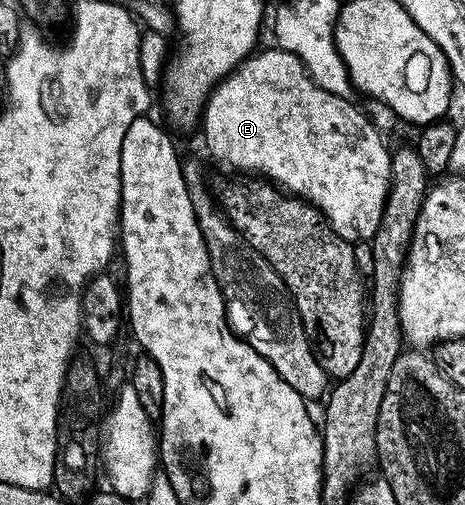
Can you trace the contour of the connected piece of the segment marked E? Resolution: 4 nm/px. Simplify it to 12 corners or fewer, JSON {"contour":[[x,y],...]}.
{"contour":[[278,46],[203,105],[203,140],[239,174],[367,242],[391,152]]}

